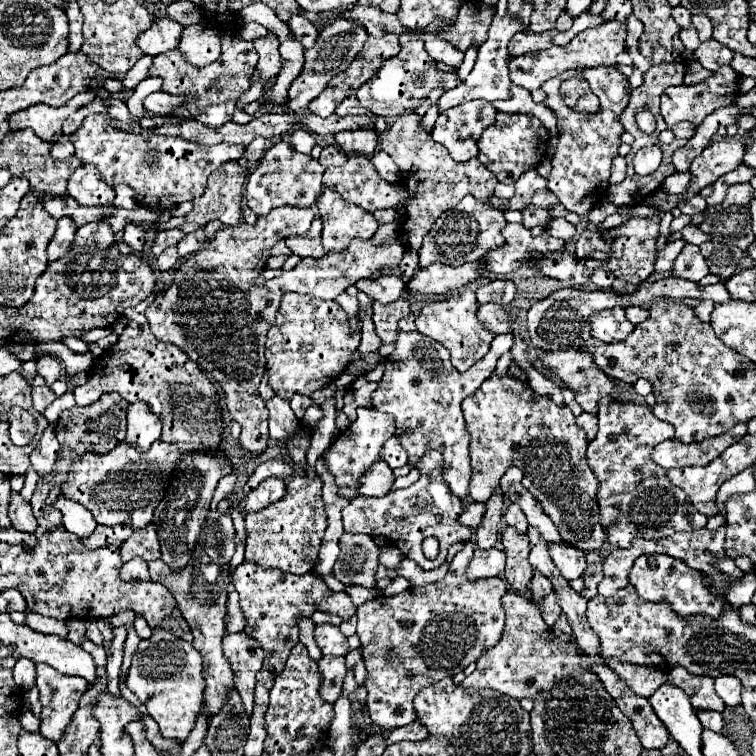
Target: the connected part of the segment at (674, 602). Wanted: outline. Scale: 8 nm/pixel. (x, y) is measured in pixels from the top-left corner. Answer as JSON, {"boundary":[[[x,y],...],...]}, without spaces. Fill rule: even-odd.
{"boundary":[[[643,554],[635,560],[629,576],[631,584],[635,586],[639,598],[647,602],[669,602],[671,608],[679,616],[709,616],[717,620],[725,610],[727,604],[721,600],[721,596],[713,594],[709,586],[703,582],[703,572],[689,568],[683,560],[677,560],[667,554]]]}

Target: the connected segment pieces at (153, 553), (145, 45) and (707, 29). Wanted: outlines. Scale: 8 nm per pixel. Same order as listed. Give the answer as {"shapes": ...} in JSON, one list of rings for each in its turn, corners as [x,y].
{"shapes":[[[[153,524],[146,528],[138,529],[121,545],[120,556],[123,562],[127,562],[133,556],[143,556],[145,561],[150,562],[161,558],[159,540]]],[[[157,18],[153,22],[153,28],[145,30],[139,40],[137,40],[137,46],[145,52],[145,54],[151,54],[151,56],[157,56],[157,54],[163,54],[167,50],[173,50],[179,42],[179,36],[181,36],[181,30],[183,26],[169,20],[169,18]]],[[[699,14],[699,16],[693,16],[691,22],[693,22],[693,26],[697,28],[697,32],[699,32],[699,40],[701,40],[701,42],[711,40],[713,26],[711,26],[711,20],[709,20],[707,16],[701,16],[701,14]]]]}

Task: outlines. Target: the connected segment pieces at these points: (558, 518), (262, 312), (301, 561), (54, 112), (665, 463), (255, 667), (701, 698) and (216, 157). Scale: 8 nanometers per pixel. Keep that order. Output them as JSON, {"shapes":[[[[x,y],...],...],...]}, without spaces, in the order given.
{"shapes":[[[[493,374],[473,396],[463,400],[463,416],[471,434],[471,500],[489,500],[505,466],[517,466],[523,472],[523,486],[541,500],[541,506],[553,524],[557,524],[563,540],[583,552],[601,550],[607,542],[607,532],[595,520],[599,518],[599,482],[585,458],[585,430],[577,428],[575,416],[567,406],[561,408],[549,398],[537,396],[529,384]]],[[[275,208],[267,216],[257,218],[253,226],[247,222],[239,222],[237,226],[219,230],[205,250],[197,252],[187,262],[185,260],[179,262],[171,286],[165,292],[157,294],[155,302],[147,308],[147,322],[151,326],[151,332],[163,342],[177,344],[183,352],[187,352],[187,356],[191,356],[207,372],[211,380],[215,380],[221,386],[221,390],[225,392],[227,410],[231,418],[241,426],[239,446],[253,456],[263,454],[269,440],[267,408],[257,388],[265,374],[265,354],[263,354],[265,334],[273,326],[279,308],[279,292],[281,292],[273,286],[273,280],[263,278],[263,270],[267,266],[267,258],[271,256],[271,248],[291,234],[305,234],[311,222],[313,222],[311,208]]],[[[295,476],[289,484],[287,484],[287,492],[285,496],[277,502],[271,504],[269,508],[263,508],[261,512],[249,514],[245,516],[245,530],[247,530],[247,544],[245,544],[245,560],[257,562],[263,568],[277,568],[281,572],[289,572],[289,574],[307,574],[313,570],[315,562],[317,562],[317,552],[319,552],[319,544],[325,532],[325,510],[323,510],[323,500],[321,500],[321,486],[323,482],[319,478],[309,480],[305,476]]],[[[95,90],[81,92],[69,100],[69,104],[63,104],[59,108],[47,106],[47,104],[33,104],[21,112],[15,112],[9,116],[9,126],[11,130],[21,130],[21,128],[31,128],[41,140],[45,142],[55,142],[61,138],[61,124],[63,120],[73,114],[77,108],[91,104],[95,100]]],[[[735,424],[721,436],[713,436],[709,440],[697,444],[683,444],[677,440],[665,440],[655,446],[651,458],[661,468],[683,468],[683,466],[707,466],[715,460],[727,446],[739,442],[747,434],[747,424]]],[[[243,632],[227,634],[223,638],[225,658],[233,668],[233,684],[241,696],[245,712],[253,714],[253,694],[255,694],[255,676],[261,670],[263,650],[257,640],[249,638]]],[[[677,666],[667,674],[667,682],[677,684],[689,696],[691,706],[695,710],[699,710],[699,708],[707,710],[709,708],[709,710],[721,712],[725,708],[725,704],[715,694],[711,676],[695,676],[695,674],[687,672],[683,666]]],[[[89,114],[81,128],[69,134],[75,144],[75,156],[83,164],[93,164],[99,168],[103,182],[107,184],[127,184],[135,190],[135,198],[141,206],[151,210],[167,210],[185,200],[195,200],[203,196],[207,176],[229,160],[239,160],[245,146],[237,144],[217,144],[201,146],[181,136],[161,136],[161,134],[135,134],[125,130],[115,130],[113,118],[103,114]]]]}

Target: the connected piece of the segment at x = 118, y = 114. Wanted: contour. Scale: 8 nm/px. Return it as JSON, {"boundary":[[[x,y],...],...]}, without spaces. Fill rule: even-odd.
{"boundary":[[[109,100],[109,114],[115,118],[115,120],[121,120],[121,122],[135,122],[135,118],[131,118],[129,114],[129,108],[125,102],[121,100]]]}

